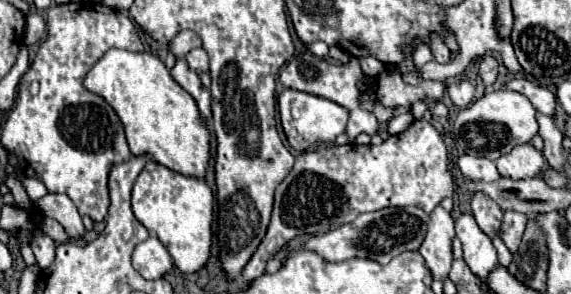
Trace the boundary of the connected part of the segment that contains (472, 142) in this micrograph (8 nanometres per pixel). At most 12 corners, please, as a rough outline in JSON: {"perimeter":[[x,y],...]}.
{"perimeter":[[487,91],[459,111],[457,147],[491,161],[537,133],[521,93]]}

